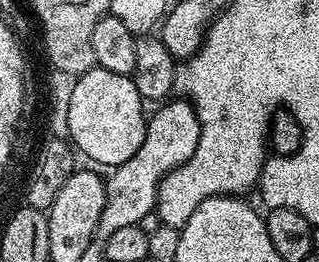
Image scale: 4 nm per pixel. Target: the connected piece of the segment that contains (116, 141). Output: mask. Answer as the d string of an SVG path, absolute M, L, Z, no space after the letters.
M92 67L75 79L68 111L68 135L73 147L92 161L115 168L138 152L147 125L144 99L132 78L109 69Z

